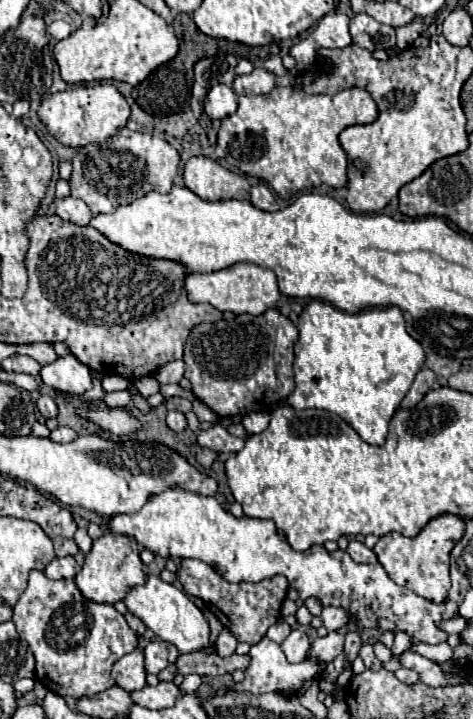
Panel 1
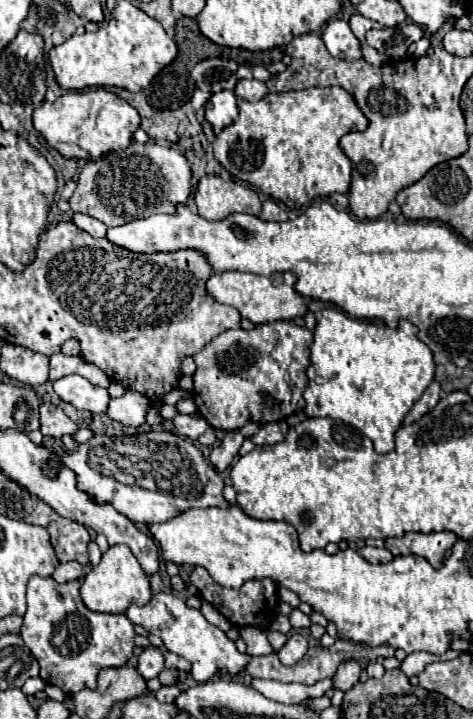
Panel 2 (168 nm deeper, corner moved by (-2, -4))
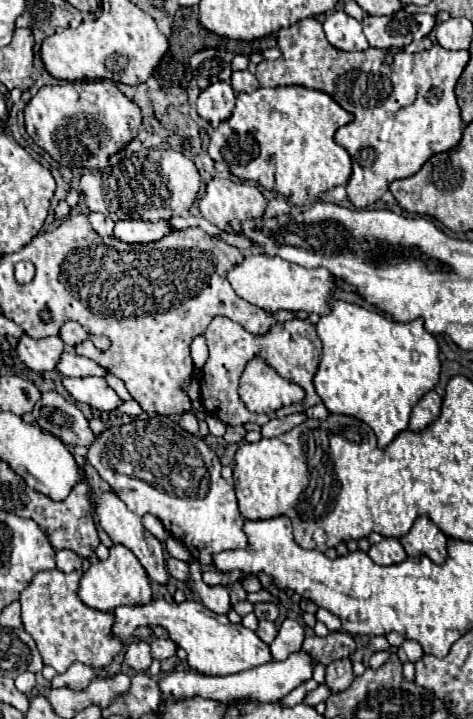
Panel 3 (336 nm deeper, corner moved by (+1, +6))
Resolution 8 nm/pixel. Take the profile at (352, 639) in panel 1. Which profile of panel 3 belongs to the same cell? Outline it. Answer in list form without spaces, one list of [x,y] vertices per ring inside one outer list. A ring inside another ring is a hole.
[[[335,660],[327,666],[325,672],[325,686],[331,690],[331,694],[339,694],[349,688],[355,674],[351,670],[351,660]]]

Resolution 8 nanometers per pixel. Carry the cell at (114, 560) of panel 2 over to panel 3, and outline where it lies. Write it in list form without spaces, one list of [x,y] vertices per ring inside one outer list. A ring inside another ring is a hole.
[[[115,544],[107,560],[91,562],[91,568],[83,574],[79,584],[79,598],[89,608],[101,612],[113,612],[117,606],[143,606],[151,600],[151,582],[137,556],[129,548]]]

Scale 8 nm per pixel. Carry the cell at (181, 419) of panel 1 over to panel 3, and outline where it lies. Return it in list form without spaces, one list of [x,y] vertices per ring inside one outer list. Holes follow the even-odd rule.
[[[185,412],[181,416],[181,420],[179,420],[179,426],[189,434],[197,434],[197,418],[195,418],[195,414],[193,412]]]

